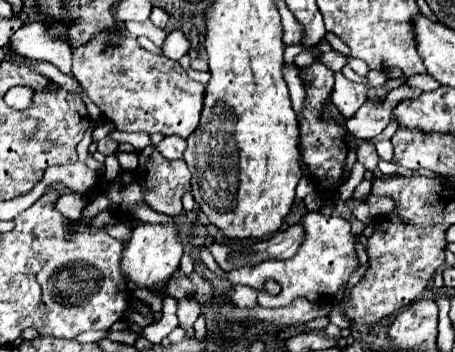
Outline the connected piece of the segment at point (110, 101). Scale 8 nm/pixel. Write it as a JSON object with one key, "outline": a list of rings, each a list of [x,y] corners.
{"outline":[[[99,32],[93,36],[93,40],[85,46],[77,46],[73,50],[73,76],[81,82],[87,96],[93,100],[93,104],[115,122],[117,130],[123,132],[159,132],[163,136],[177,134],[181,138],[189,138],[193,130],[199,124],[201,108],[203,108],[203,96],[205,86],[199,82],[193,82],[187,72],[179,66],[179,62],[165,58],[163,54],[151,54],[143,50],[137,40],[129,34],[121,34],[117,42],[113,44],[111,32]]]}

